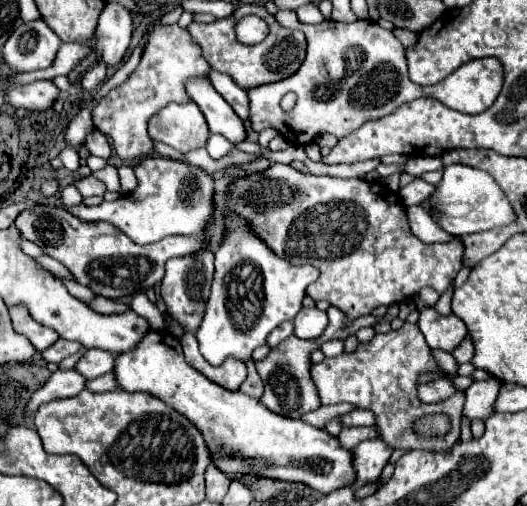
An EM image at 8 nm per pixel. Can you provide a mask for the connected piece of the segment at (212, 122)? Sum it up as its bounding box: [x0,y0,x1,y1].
[188,78,246,144]

